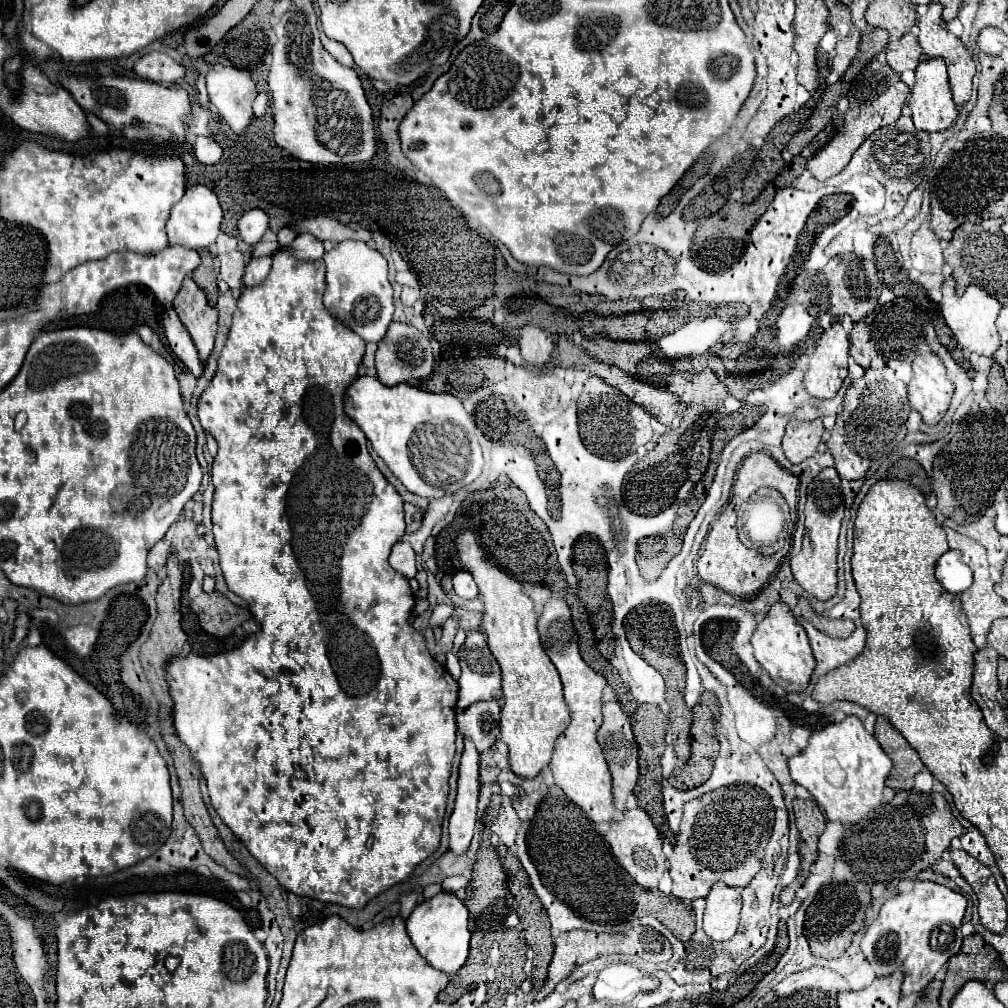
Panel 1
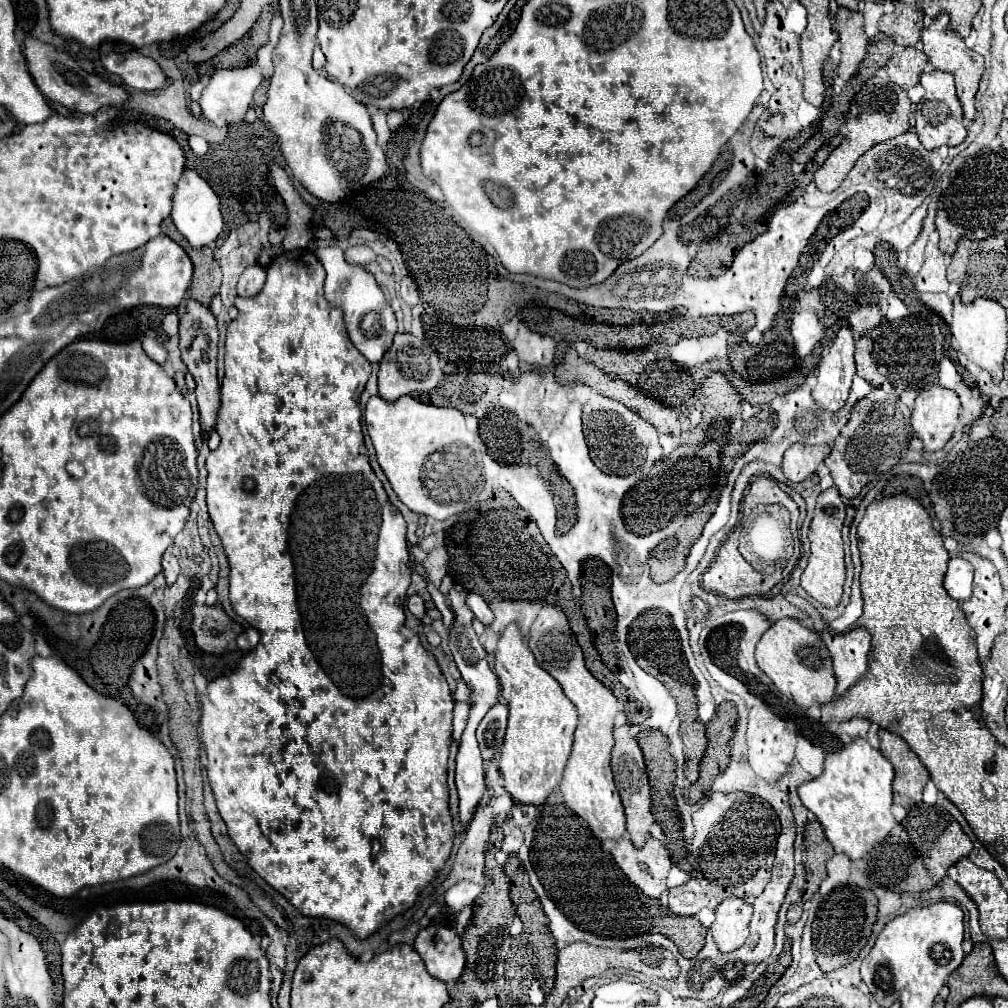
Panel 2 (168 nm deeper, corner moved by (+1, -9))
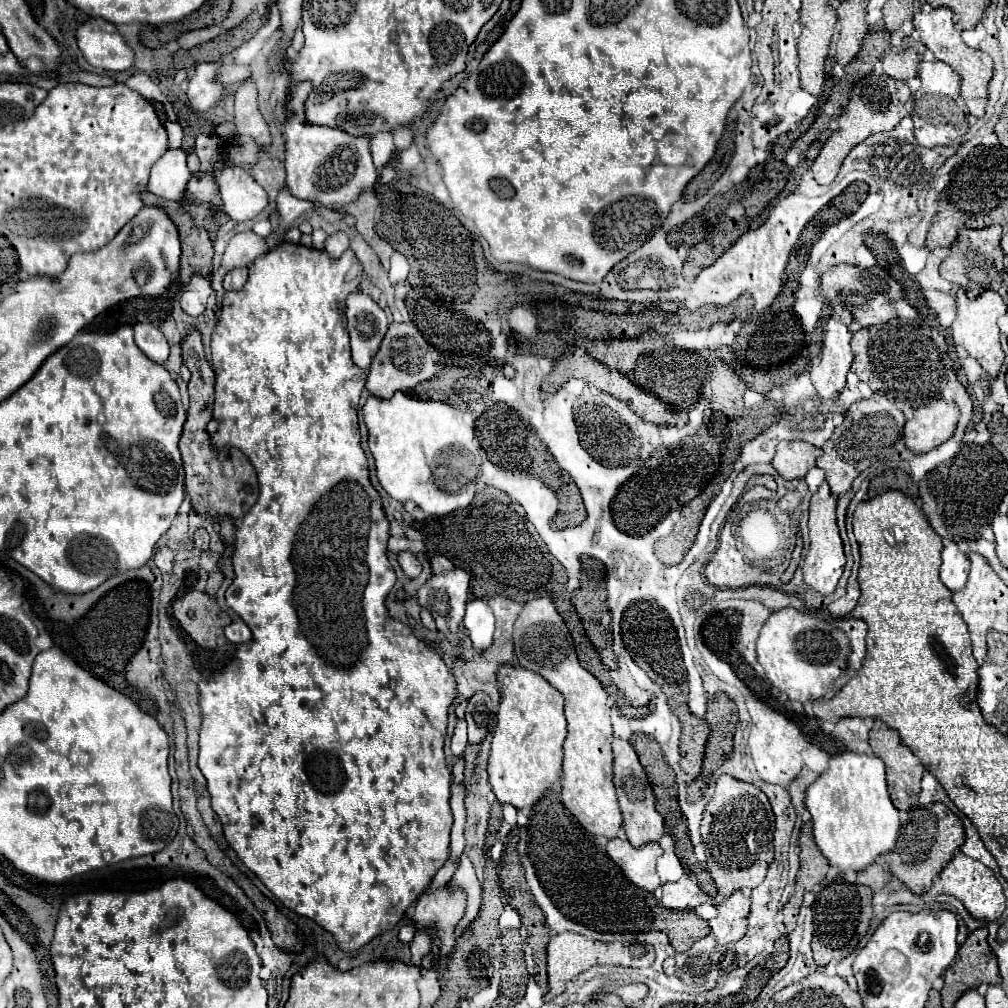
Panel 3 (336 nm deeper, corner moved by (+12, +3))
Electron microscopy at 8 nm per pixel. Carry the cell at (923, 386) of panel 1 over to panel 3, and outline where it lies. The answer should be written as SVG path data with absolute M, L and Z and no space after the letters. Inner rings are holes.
M932 398L928 404L914 408L912 420L904 424L906 446L912 452L930 452L946 442L958 422L958 406L944 398Z

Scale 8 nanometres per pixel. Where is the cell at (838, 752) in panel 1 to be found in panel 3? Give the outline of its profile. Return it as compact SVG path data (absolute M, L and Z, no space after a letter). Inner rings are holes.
M844 750L830 756L828 770L806 788L804 804L812 814L814 840L820 852L842 872L866 868L896 844L900 816L886 788L884 760L876 754Z

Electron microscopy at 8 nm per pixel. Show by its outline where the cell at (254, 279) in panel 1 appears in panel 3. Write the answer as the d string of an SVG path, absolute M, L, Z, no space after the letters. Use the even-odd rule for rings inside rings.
M234 268L224 276L224 288L226 290L240 290L246 284L248 268Z

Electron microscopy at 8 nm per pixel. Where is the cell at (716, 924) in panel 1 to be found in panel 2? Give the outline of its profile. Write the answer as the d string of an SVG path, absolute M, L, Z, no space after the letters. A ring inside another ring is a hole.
M725 898L715 910L715 924L711 926L711 934L721 952L733 952L745 944L749 936L753 906L741 898Z

